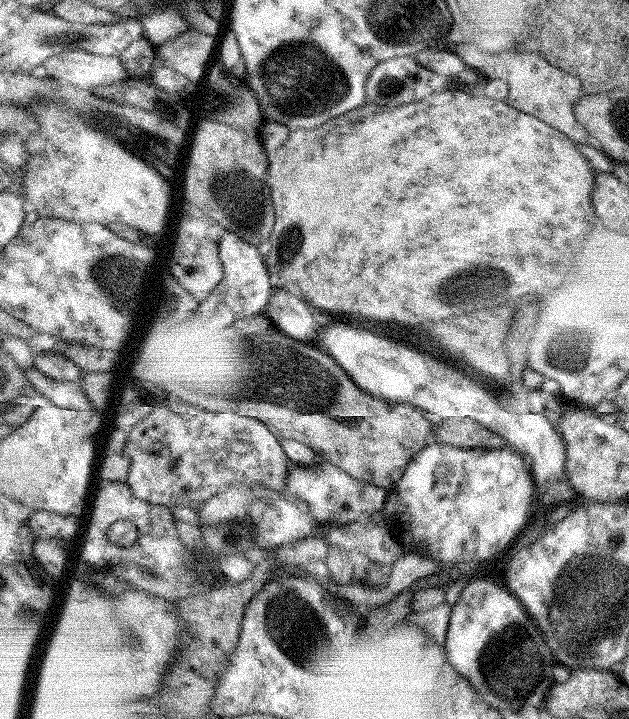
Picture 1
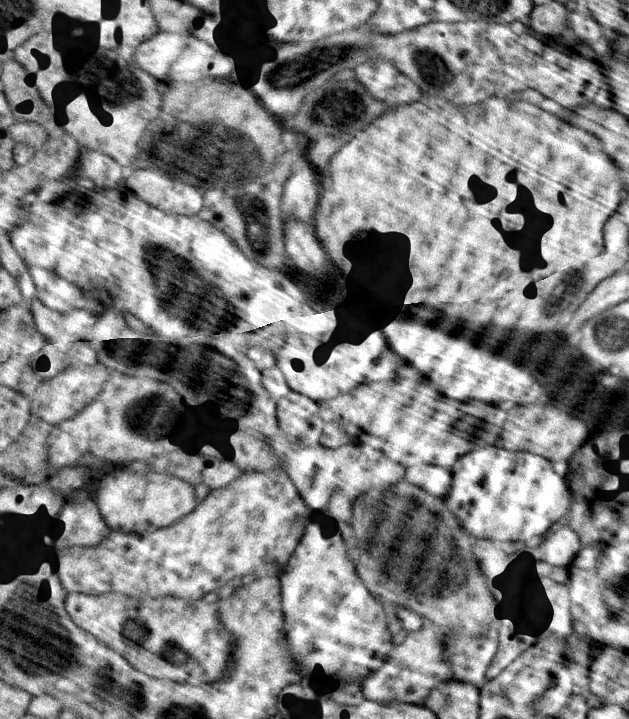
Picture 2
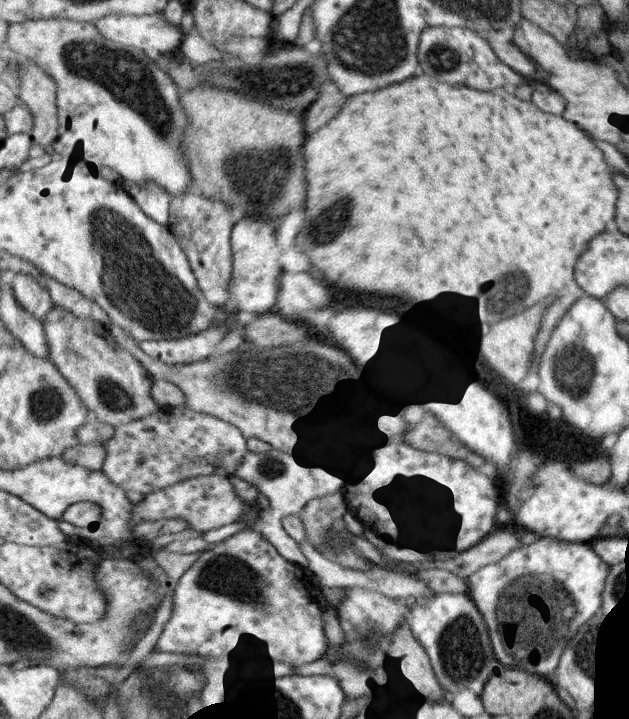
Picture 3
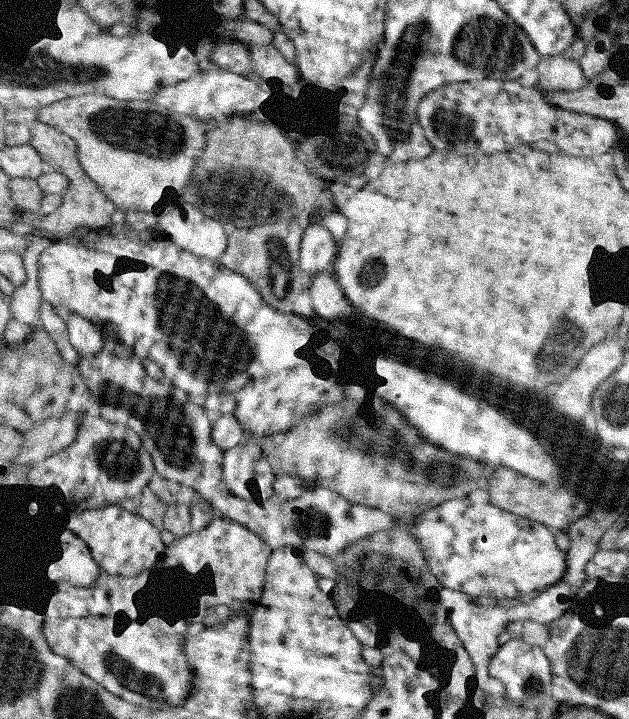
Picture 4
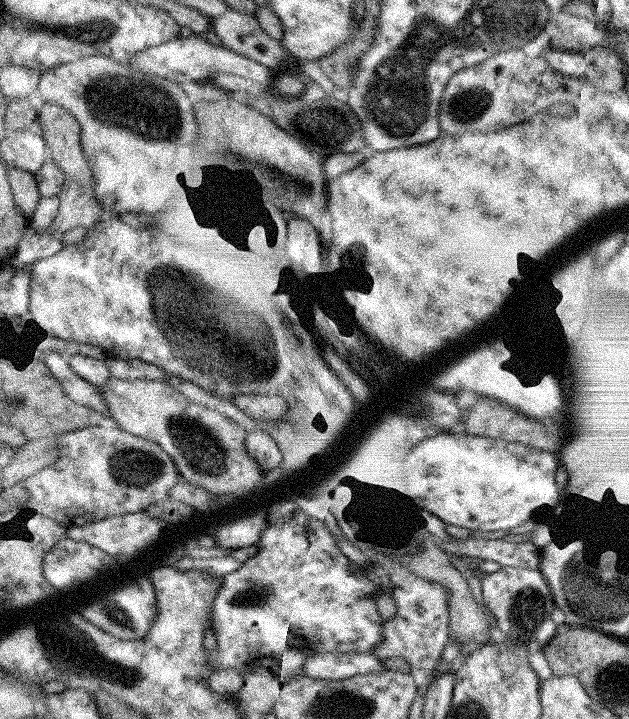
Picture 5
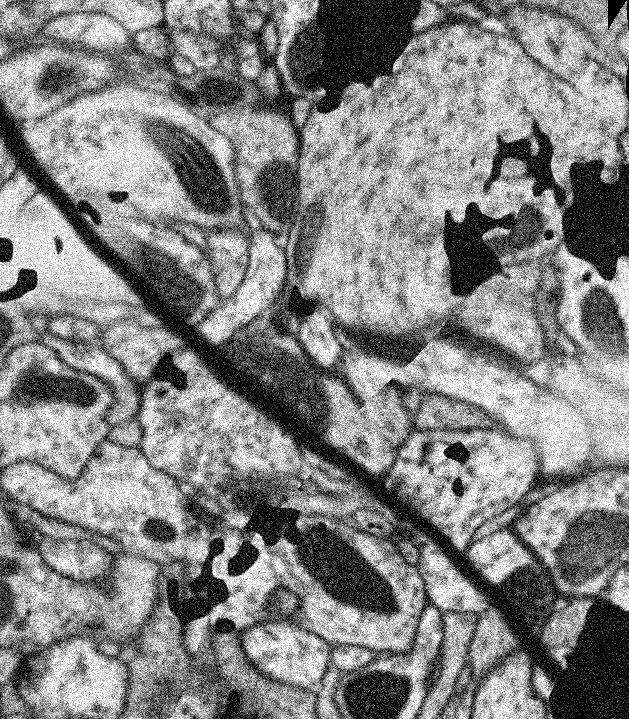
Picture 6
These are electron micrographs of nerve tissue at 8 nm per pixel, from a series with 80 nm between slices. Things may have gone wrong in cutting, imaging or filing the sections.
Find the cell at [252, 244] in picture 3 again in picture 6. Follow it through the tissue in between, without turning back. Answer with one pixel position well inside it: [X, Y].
[266, 280]

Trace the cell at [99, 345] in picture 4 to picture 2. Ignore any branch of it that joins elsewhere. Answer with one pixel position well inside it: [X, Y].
[55, 291]

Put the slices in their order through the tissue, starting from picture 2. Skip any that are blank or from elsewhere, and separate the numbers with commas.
2, 4, 5, 3, 1, 6

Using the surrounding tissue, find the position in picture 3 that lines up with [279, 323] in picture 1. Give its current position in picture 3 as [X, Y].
[298, 328]

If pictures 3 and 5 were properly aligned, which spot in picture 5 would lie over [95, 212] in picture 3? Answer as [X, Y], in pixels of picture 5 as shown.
[141, 277]

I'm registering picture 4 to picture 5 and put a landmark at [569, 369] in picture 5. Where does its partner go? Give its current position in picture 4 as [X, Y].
[576, 457]

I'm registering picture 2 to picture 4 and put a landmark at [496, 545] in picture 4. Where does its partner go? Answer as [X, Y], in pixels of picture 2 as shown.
[504, 485]

